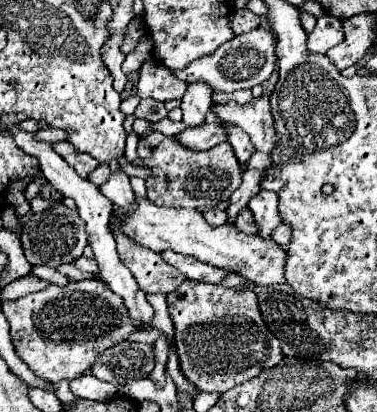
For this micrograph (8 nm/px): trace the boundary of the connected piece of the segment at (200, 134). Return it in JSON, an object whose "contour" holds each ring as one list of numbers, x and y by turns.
{"contour":[[206,123,206,125,200,125,200,127,184,129,182,133,176,135,176,139,186,149,206,151,206,149,212,149,214,145,226,141,226,133,224,133,220,123]]}

